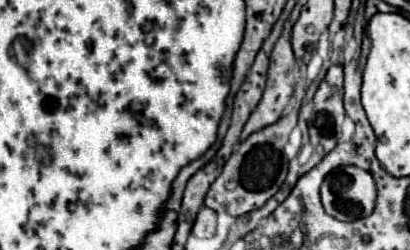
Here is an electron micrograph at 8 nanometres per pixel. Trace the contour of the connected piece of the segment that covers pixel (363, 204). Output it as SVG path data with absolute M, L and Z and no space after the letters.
M339 167L321 185L325 211L339 221L355 221L373 213L377 187L373 177L359 167Z

